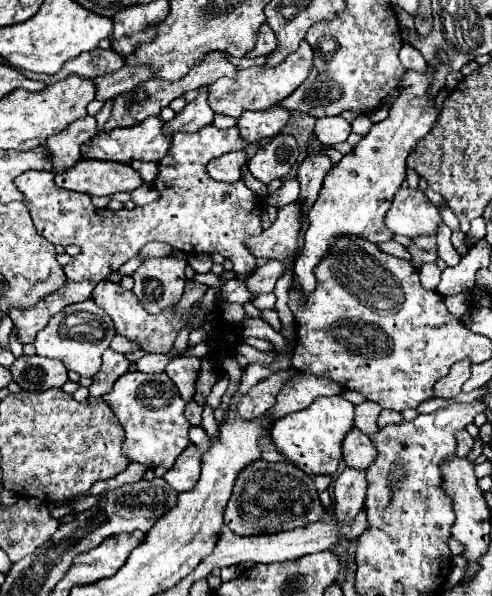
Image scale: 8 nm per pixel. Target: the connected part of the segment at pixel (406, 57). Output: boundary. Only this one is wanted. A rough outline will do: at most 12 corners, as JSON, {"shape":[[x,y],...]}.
{"shape":[[412,45],[400,49],[406,69],[424,73],[428,69],[420,51]]}

